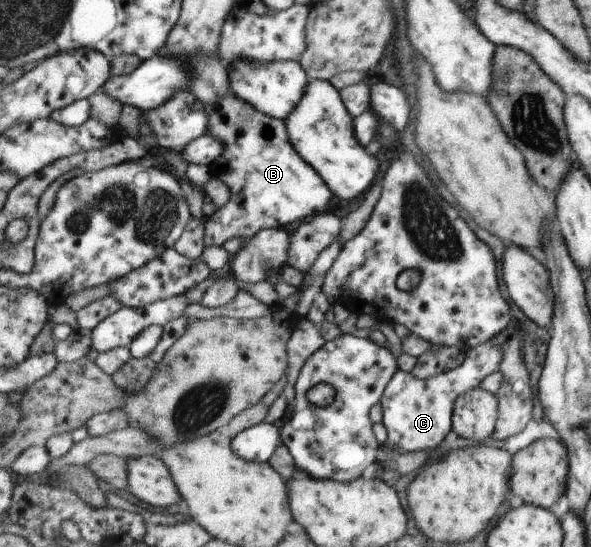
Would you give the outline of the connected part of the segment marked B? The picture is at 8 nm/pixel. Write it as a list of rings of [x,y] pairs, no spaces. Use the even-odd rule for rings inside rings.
[[[234,94],[220,97],[216,102],[205,105],[209,118],[208,134],[223,144],[223,151],[209,167],[212,176],[227,184],[231,190],[230,202],[220,206],[205,220],[205,244],[208,247],[224,247],[230,239],[239,238],[247,241],[261,232],[262,229],[275,229],[294,224],[296,221],[311,220],[320,213],[328,213],[330,200],[334,198],[329,183],[318,171],[302,158],[290,142],[286,123],[279,118],[271,117],[240,99]]]

